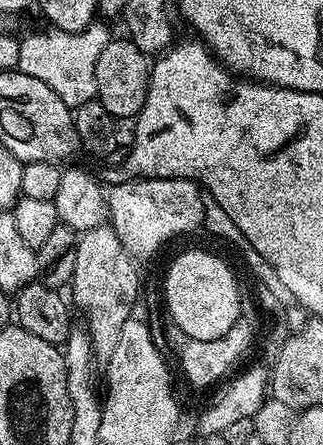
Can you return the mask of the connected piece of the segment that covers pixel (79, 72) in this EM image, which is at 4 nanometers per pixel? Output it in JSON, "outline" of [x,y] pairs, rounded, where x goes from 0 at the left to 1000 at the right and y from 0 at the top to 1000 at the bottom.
{"outline":[[[294,45],[269,63],[241,72],[192,70],[164,58],[105,72],[59,92],[53,117],[53,160],[115,175],[158,193],[186,225],[220,247],[297,220],[297,137],[322,103],[347,88],[325,47]]]}

